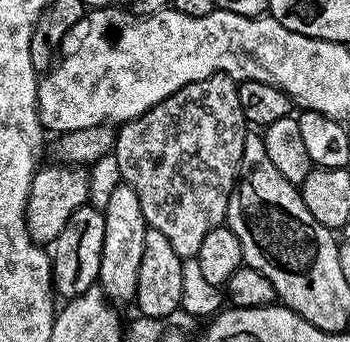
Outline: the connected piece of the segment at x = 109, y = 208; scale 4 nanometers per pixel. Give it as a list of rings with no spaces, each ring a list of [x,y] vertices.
[[[123,181],[102,203],[104,220],[106,221],[106,241],[102,241],[102,265],[98,286],[113,304],[119,305],[135,300],[138,285],[138,269],[142,265],[142,249],[146,245],[146,233],[150,230],[142,217],[142,205],[138,205],[138,195],[130,185]]]

